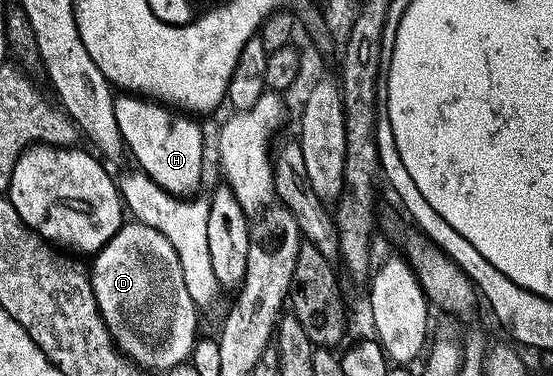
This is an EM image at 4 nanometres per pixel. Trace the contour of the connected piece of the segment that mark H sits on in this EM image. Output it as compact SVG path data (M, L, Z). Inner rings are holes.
M139 95L116 96L115 114L126 152L135 156L136 166L164 191L183 199L202 183L203 133L198 120Z

